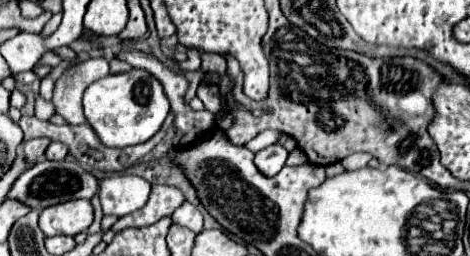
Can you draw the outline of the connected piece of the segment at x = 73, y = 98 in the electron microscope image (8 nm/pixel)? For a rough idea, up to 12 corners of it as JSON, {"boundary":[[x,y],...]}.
{"boundary":[[105,59],[73,63],[55,81],[53,103],[71,125],[85,123],[81,97],[109,75]]}

